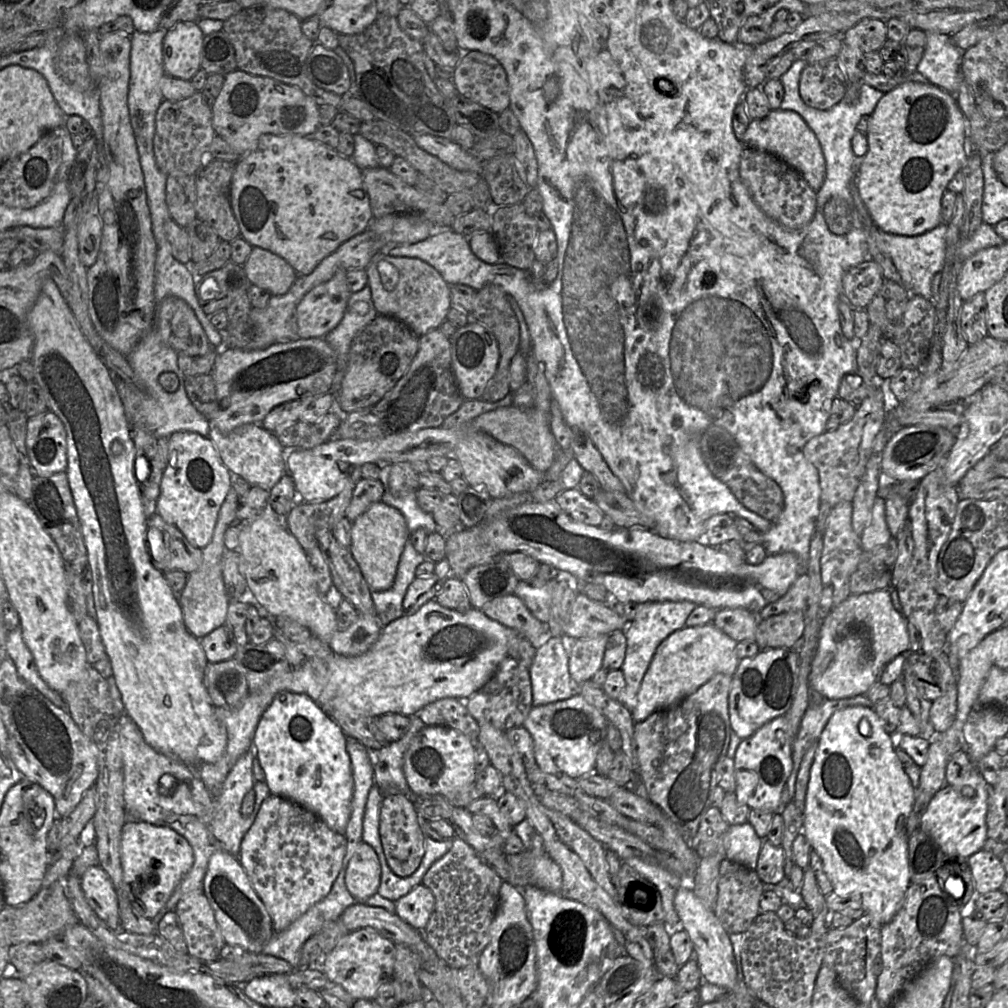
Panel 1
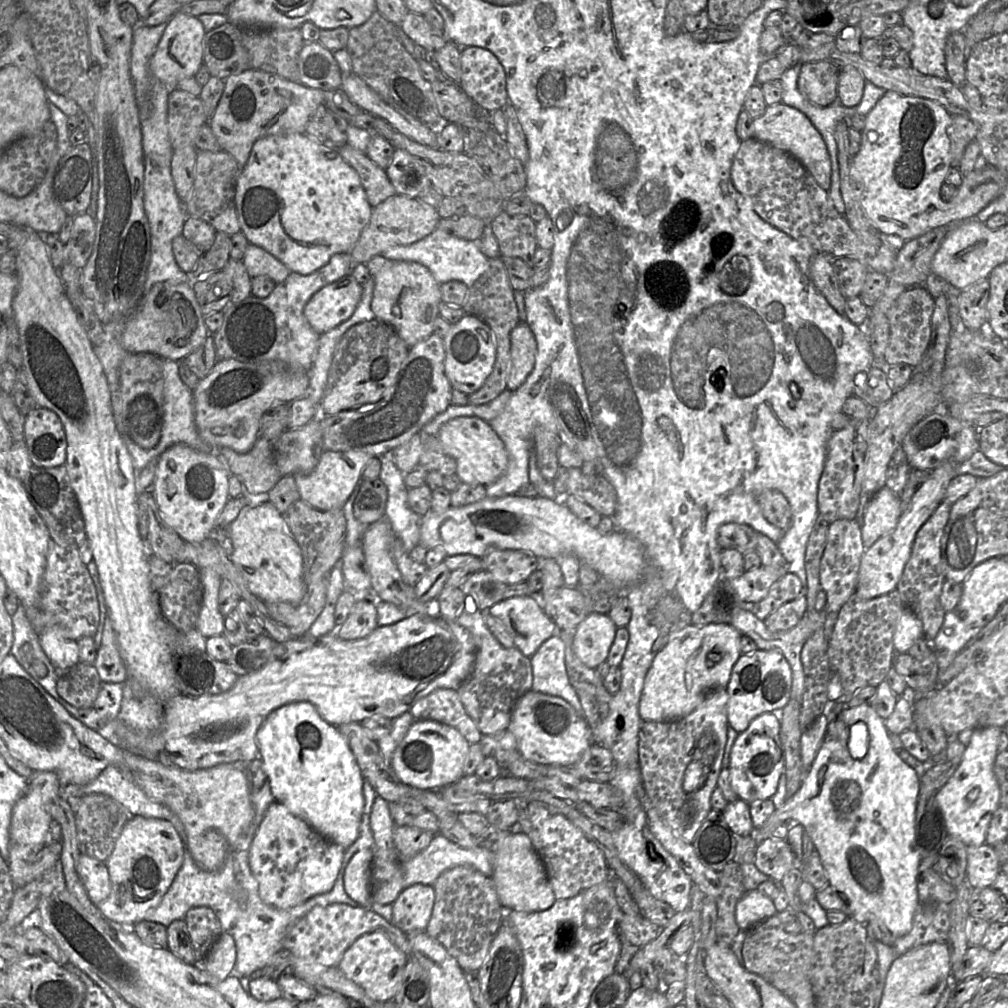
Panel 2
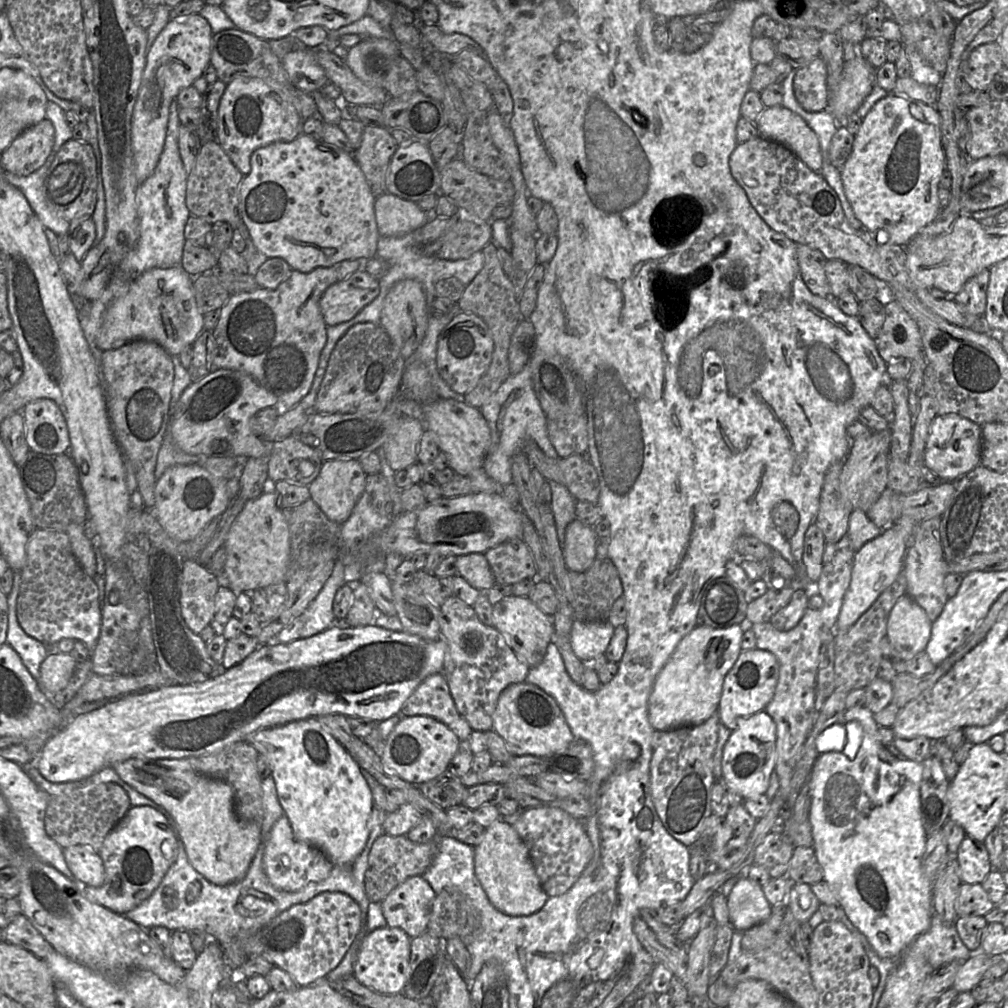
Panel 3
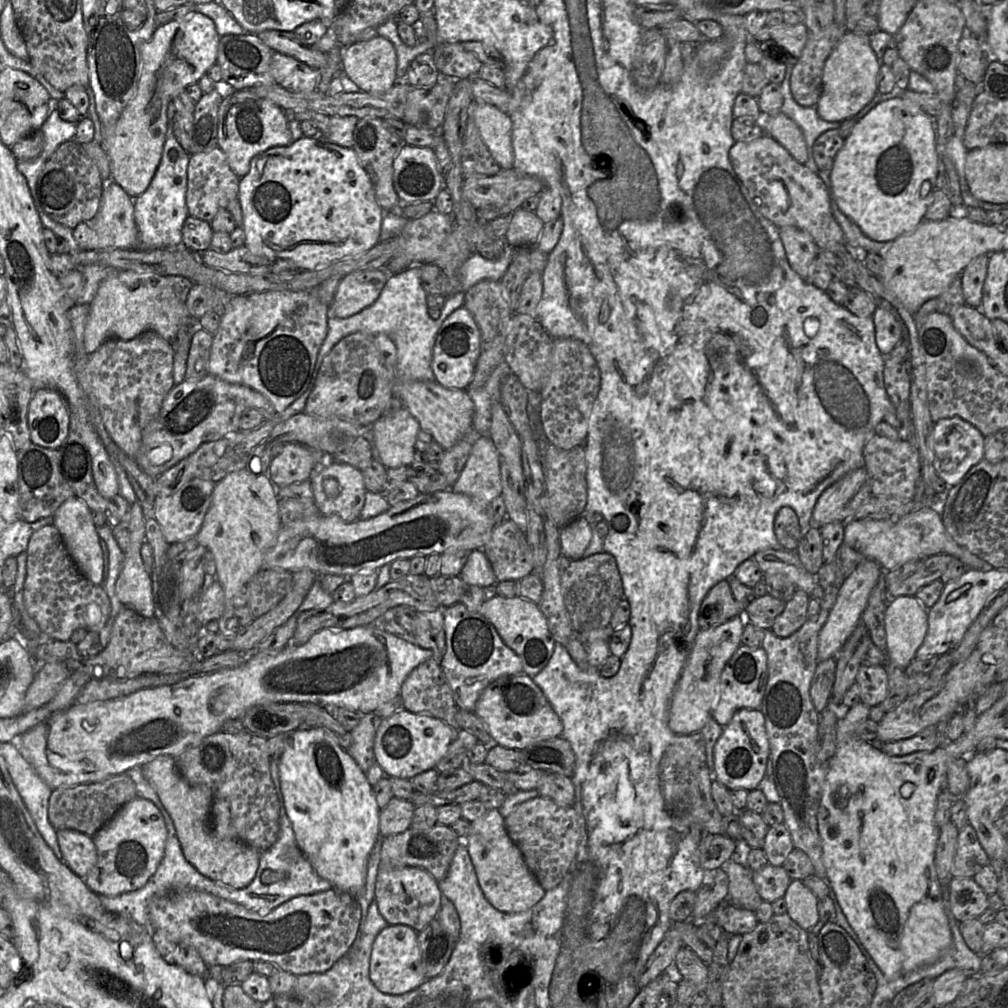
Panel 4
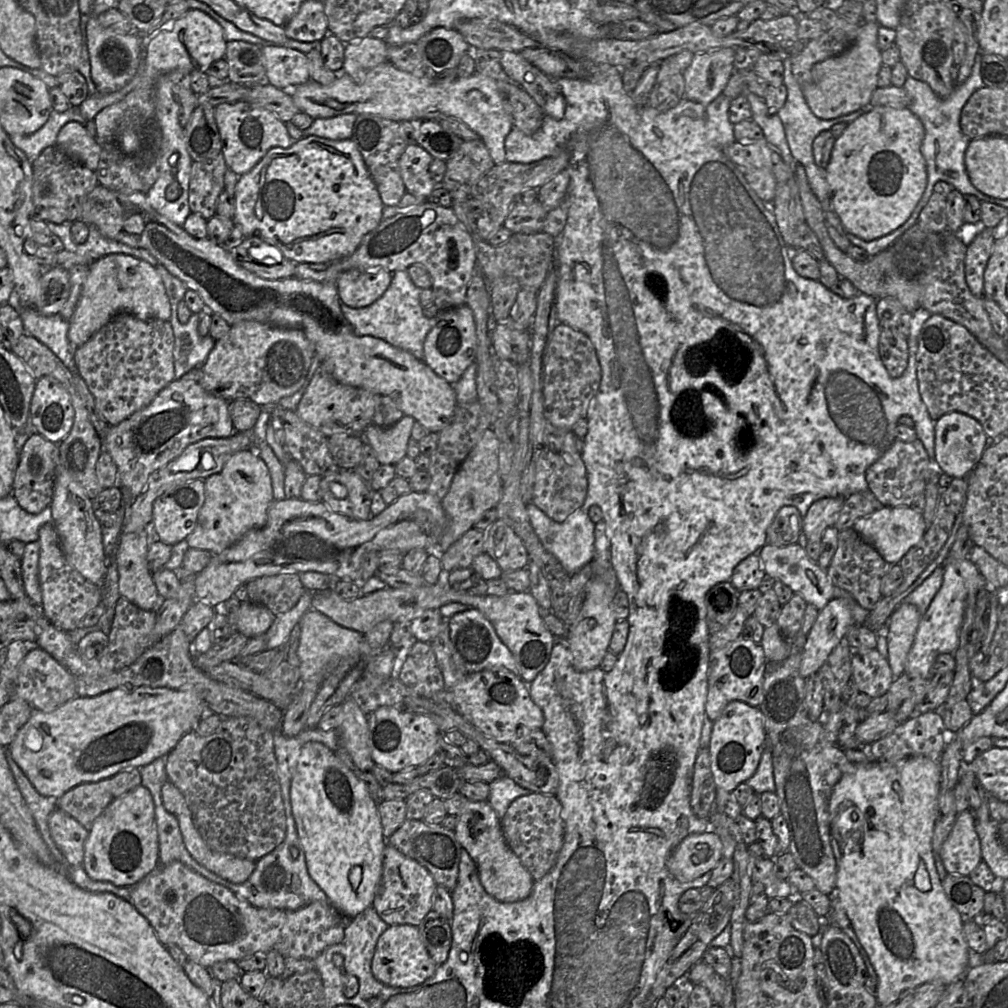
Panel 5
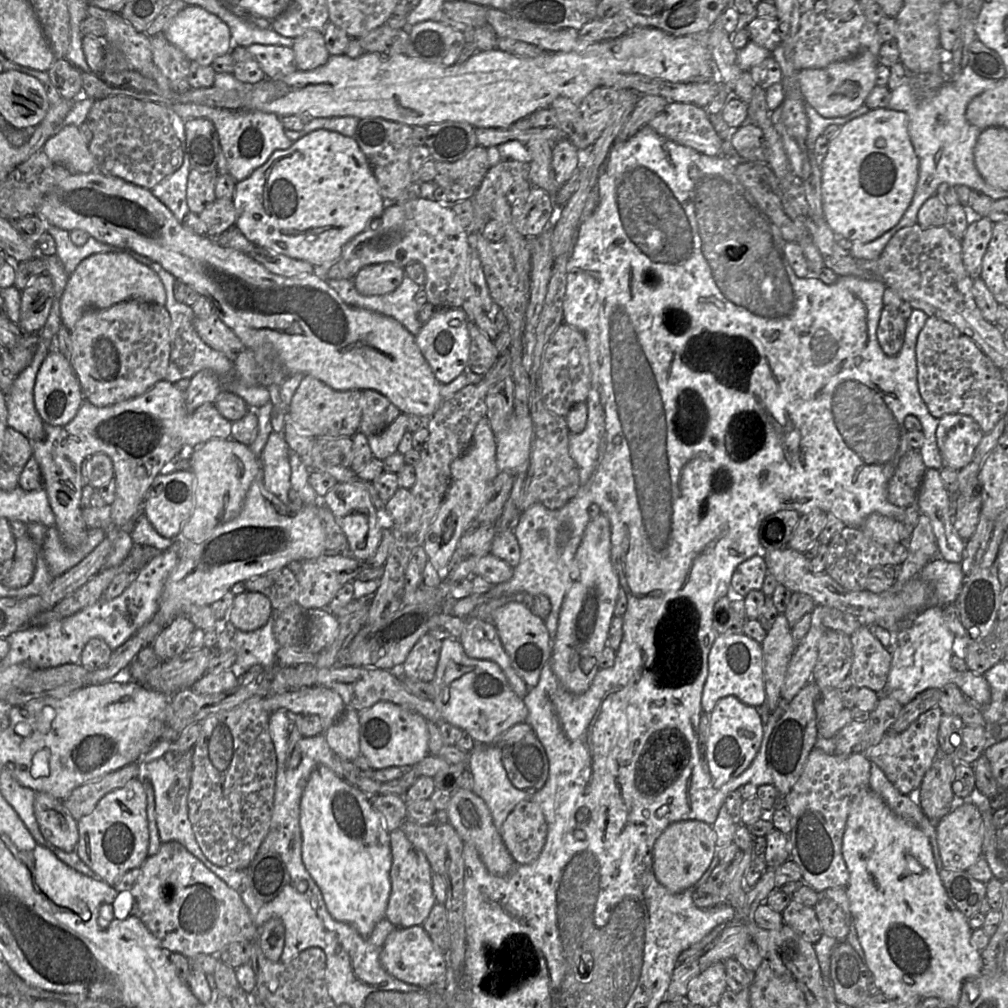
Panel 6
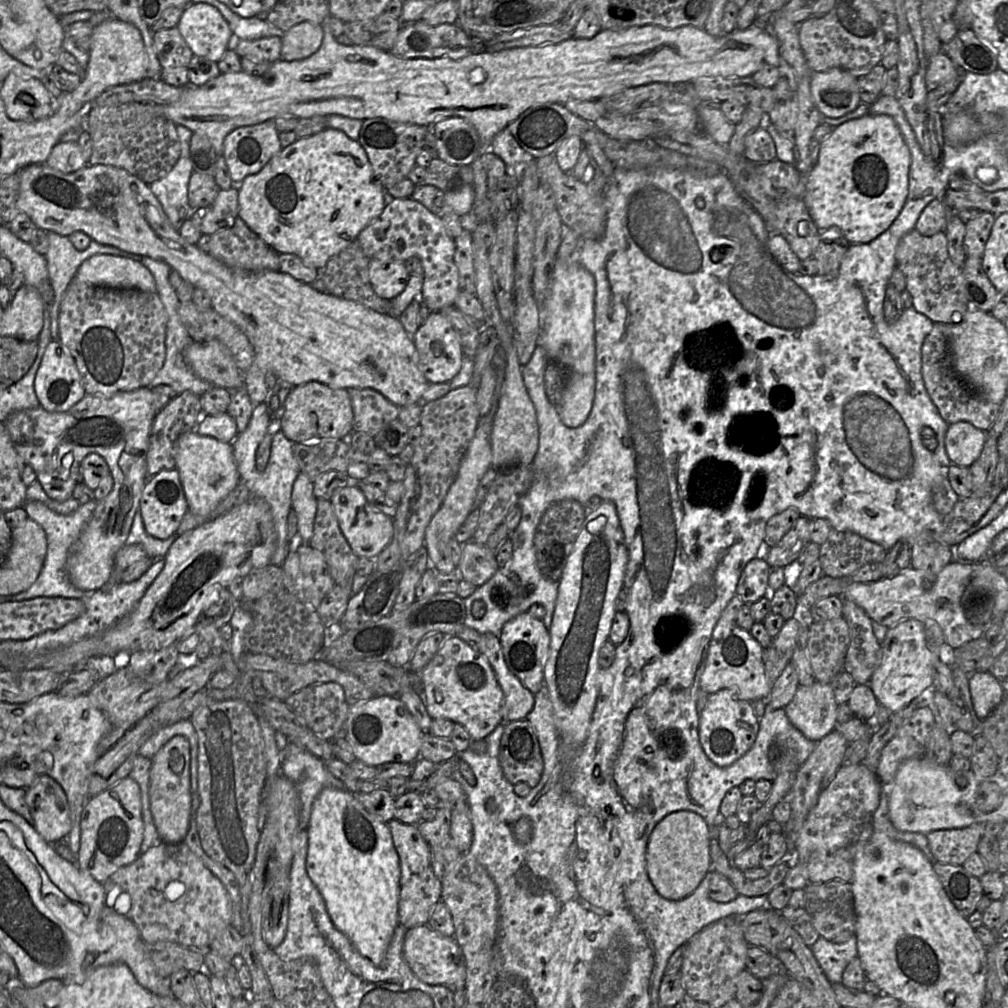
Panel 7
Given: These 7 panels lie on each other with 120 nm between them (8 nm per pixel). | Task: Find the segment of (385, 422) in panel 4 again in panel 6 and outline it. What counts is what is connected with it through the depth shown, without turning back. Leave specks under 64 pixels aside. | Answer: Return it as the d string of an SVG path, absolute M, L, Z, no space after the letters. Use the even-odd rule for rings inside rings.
M401 413L384 430L366 436L373 456L379 460L384 460L397 452L398 445L405 434L408 426L408 415Z

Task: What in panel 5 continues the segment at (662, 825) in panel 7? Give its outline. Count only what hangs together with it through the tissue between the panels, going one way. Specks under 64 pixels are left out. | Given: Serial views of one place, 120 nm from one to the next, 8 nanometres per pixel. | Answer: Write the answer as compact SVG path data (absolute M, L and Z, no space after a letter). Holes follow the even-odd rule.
M713 831L686 836L666 861L669 872L681 882L690 882L712 871L723 858L723 845Z

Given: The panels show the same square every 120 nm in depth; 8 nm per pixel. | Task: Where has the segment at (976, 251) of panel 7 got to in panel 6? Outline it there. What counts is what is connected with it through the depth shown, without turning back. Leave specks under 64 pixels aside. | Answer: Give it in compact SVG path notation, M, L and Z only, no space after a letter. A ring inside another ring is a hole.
M982 217L979 220L968 224L967 229L962 239L962 258L964 267L969 276L975 280L981 277L982 260L988 248L988 244L992 237L994 223L987 217Z

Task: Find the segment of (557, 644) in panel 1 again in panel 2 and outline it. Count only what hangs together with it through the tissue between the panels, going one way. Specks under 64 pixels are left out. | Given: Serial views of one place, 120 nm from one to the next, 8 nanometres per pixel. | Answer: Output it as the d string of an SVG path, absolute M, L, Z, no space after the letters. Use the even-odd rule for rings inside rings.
M556 632L530 657L532 690L567 701L579 714L583 708L576 690L571 685L565 664L565 643Z

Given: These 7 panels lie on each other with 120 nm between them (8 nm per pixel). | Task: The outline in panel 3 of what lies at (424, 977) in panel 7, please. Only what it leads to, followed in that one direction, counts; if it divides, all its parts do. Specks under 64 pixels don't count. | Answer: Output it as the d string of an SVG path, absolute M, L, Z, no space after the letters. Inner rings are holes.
M377 928L362 939L353 975L376 992L395 995L403 991L410 973L411 938L400 928Z

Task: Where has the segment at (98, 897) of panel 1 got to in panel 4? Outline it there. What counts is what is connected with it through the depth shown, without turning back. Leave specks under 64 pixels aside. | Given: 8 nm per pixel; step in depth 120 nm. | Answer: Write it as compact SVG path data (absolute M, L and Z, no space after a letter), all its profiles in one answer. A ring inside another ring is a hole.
M71 829L57 830L56 835L63 862L84 879L97 863L97 850L92 837Z

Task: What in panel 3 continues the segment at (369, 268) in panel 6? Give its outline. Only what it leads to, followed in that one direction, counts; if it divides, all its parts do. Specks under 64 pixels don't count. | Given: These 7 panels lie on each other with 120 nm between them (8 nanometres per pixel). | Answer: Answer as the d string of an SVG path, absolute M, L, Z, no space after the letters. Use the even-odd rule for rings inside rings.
M363 267L346 279L331 285L321 296L319 307L327 326L334 326L354 318L366 305L379 294L379 279L367 273Z

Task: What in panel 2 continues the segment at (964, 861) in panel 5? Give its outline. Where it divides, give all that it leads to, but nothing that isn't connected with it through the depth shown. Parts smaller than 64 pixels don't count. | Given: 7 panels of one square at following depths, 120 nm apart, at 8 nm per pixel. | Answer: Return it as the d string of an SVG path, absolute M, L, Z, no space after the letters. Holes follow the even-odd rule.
M992 846L967 847L966 876L972 889L991 887L1000 872L1001 863Z

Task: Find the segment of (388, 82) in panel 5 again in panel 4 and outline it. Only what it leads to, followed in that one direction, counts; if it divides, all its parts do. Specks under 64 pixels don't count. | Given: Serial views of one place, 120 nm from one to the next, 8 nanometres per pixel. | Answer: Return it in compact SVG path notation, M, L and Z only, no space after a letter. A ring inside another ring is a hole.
M473 101L470 105L470 116L474 119L482 140L500 167L514 168L510 116L493 105L478 101Z

